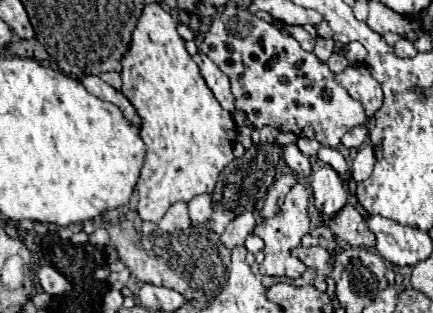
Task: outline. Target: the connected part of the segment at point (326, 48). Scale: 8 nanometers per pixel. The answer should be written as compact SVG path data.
M317 39L317 43L315 43L315 49L313 49L313 53L321 59L321 61L327 61L329 57L331 57L331 53L333 53L333 39Z

